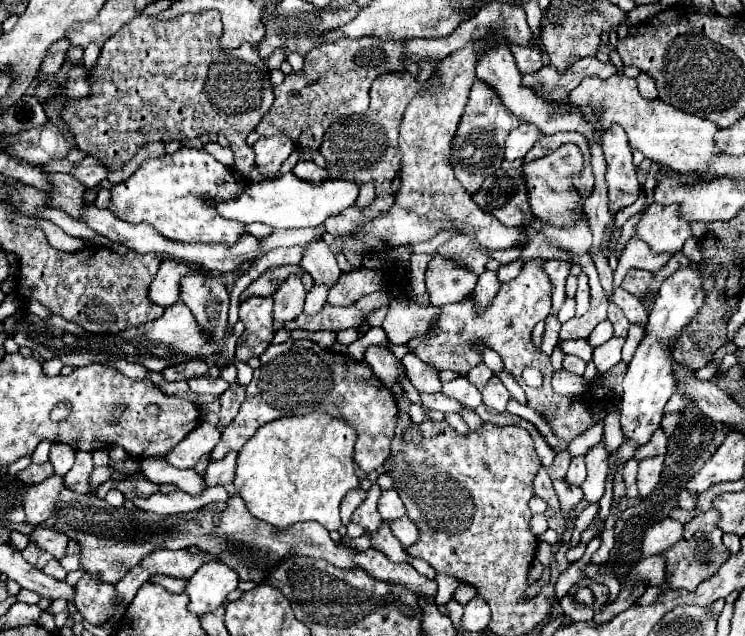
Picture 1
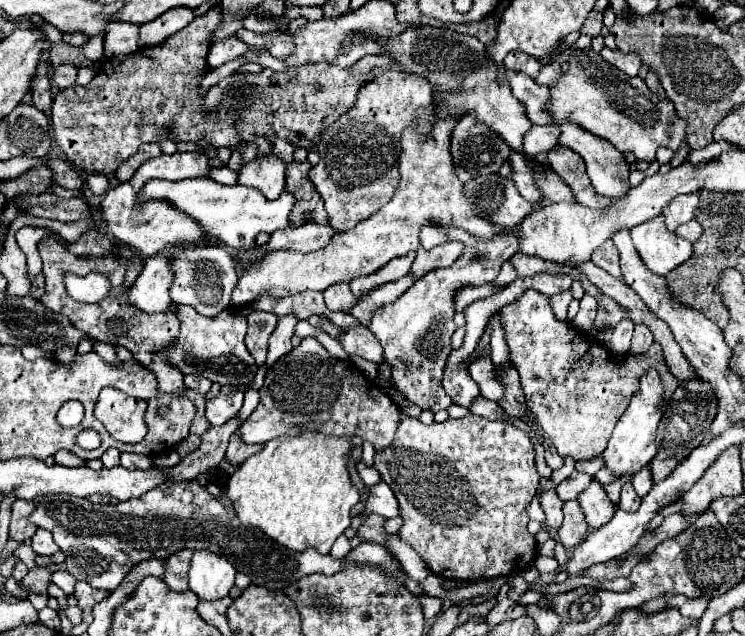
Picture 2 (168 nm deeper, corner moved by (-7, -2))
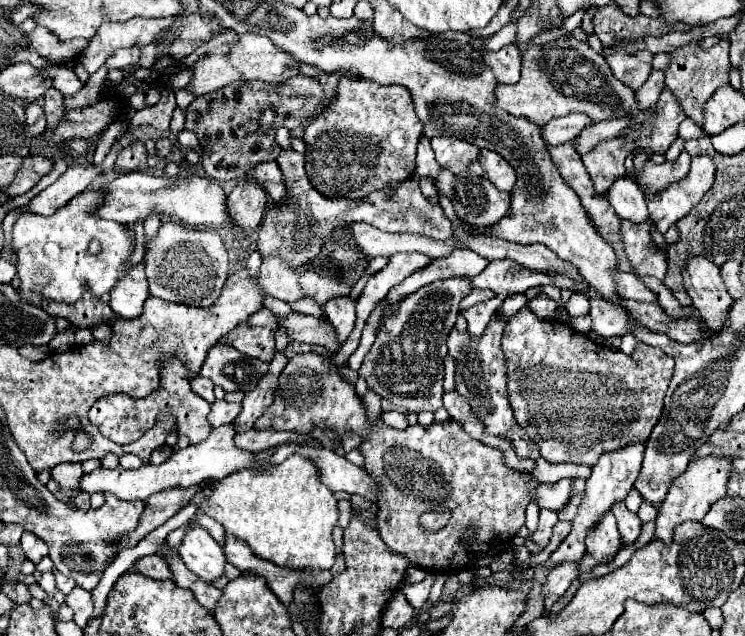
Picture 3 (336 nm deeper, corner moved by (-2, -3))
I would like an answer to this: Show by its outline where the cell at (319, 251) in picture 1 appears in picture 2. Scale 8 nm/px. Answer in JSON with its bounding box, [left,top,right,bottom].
[324,284,354,312]

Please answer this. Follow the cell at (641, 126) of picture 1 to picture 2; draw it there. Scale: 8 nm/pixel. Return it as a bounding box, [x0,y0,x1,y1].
[550,48,686,164]

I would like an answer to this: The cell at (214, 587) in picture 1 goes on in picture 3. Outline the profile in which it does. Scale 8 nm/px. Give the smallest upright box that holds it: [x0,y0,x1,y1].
[179,515,225,583]

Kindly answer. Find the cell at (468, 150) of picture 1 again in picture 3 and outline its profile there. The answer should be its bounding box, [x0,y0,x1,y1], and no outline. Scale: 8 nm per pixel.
[431,137,479,173]

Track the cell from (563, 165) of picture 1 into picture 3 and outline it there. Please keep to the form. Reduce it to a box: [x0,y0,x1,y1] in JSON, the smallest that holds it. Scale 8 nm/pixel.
[481,149,515,191]

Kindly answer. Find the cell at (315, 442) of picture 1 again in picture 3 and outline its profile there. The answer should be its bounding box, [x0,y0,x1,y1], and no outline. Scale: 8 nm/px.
[195,455,339,575]

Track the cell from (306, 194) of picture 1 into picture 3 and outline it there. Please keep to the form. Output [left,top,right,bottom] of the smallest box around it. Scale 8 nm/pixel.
[93,173,231,229]

